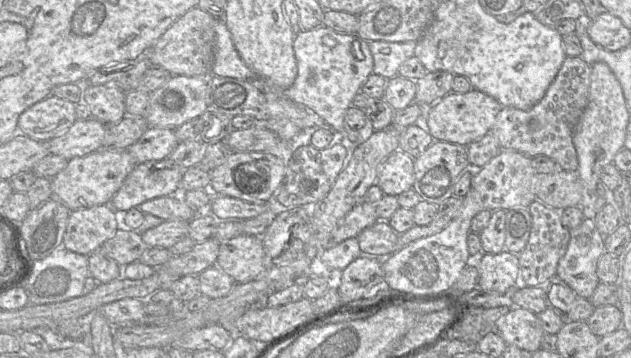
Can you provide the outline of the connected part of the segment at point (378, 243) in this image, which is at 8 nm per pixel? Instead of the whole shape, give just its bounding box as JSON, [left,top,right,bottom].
[357,221,401,259]

